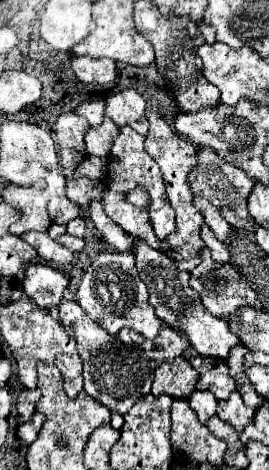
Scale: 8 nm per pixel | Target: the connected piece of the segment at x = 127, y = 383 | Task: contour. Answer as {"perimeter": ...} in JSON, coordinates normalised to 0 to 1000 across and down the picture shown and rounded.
{"perimeter":[[[230,638],[216,655],[223,655],[230,685],[268,694],[283,706],[290,749],[312,766],[312,830],[349,851],[379,855],[387,864],[446,881],[468,881],[520,847],[558,838],[565,800],[595,770],[610,766],[639,770],[654,757],[684,753],[684,745],[706,736],[699,723],[684,723],[684,715],[669,715],[669,706],[654,706],[632,694],[602,694],[602,702],[572,723],[550,723],[476,698],[416,715],[387,706],[387,698],[372,698],[290,643]]]}

